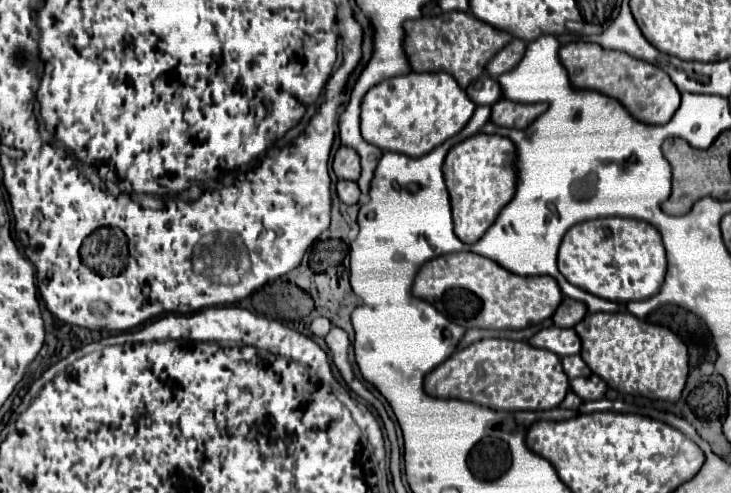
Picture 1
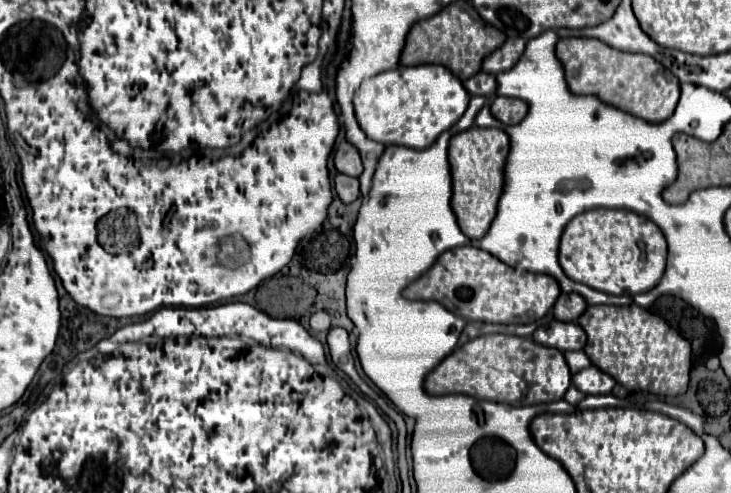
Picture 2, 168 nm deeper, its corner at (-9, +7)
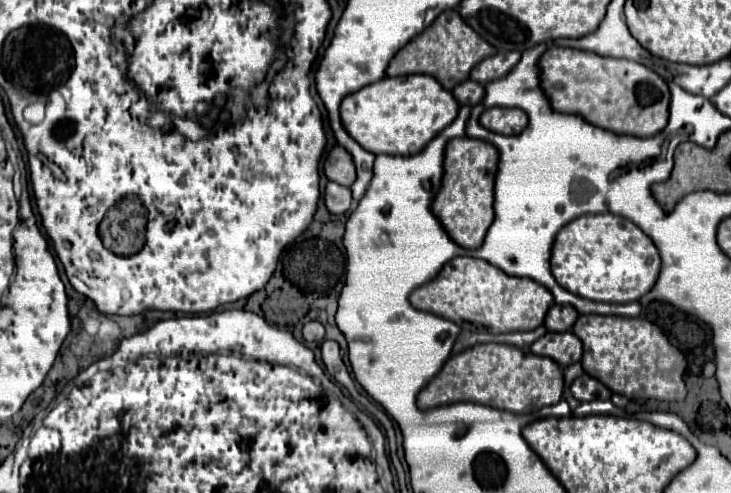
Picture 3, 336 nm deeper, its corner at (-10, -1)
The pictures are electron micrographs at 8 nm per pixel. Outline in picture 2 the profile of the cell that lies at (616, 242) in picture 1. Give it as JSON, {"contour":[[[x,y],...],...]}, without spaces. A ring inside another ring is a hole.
{"contour":[[[591,209],[573,217],[559,243],[559,265],[565,275],[609,295],[637,295],[653,289],[665,271],[667,243],[661,229],[633,211]]]}

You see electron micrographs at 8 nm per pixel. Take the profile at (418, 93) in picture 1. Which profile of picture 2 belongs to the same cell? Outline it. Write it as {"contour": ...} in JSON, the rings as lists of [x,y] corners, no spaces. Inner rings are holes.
{"contour":[[[441,65],[397,67],[365,79],[355,91],[353,107],[365,135],[383,145],[403,145],[411,149],[429,147],[445,129],[455,125],[465,113],[471,95],[463,83]]]}

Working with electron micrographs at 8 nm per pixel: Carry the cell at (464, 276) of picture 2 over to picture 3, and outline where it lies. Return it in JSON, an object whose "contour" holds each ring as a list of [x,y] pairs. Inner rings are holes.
{"contour":[[[454,257],[448,261],[438,277],[418,287],[410,295],[414,309],[440,315],[458,325],[484,325],[492,333],[532,331],[544,323],[544,317],[554,303],[552,293],[532,279],[510,277],[502,269],[476,257]]]}

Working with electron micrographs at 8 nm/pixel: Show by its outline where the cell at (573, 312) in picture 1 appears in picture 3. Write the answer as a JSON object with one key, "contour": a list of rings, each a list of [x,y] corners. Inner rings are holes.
{"contour":[[[552,305],[546,315],[548,331],[570,331],[578,319],[578,311],[572,305]]]}

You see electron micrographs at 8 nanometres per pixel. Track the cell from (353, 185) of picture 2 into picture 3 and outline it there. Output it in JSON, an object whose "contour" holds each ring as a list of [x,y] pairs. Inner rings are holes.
{"contour":[[[328,183],[326,185],[326,195],[324,195],[324,201],[326,201],[326,207],[330,213],[334,215],[342,215],[350,209],[350,203],[352,203],[352,191],[344,185],[338,185],[338,183]]]}

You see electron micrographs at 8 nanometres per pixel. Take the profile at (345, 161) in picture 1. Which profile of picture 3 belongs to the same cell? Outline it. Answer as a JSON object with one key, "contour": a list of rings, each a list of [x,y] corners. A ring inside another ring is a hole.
{"contour":[[[336,145],[326,161],[324,161],[324,173],[330,181],[336,181],[340,185],[350,187],[356,181],[356,167],[354,161],[350,157],[350,153],[346,149],[342,149],[342,145]]]}

